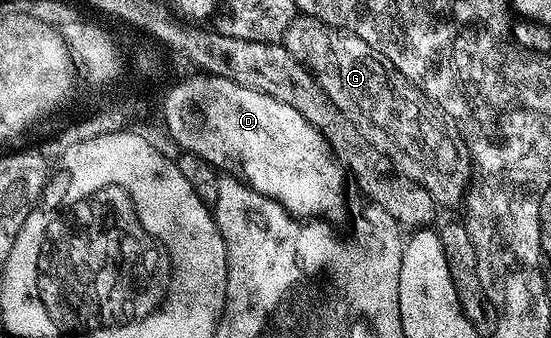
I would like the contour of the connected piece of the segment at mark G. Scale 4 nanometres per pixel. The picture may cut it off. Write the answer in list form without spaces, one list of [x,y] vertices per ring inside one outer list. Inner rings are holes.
[[[297,17],[285,30],[283,44],[286,50],[312,71],[327,97],[331,97],[331,101],[335,101],[335,105],[347,113],[351,125],[355,125],[355,129],[359,129],[359,133],[363,133],[363,137],[367,137],[375,149],[384,153],[401,174],[427,188],[438,208],[462,206],[475,168],[457,124],[445,114],[443,108],[436,107],[415,84],[399,73],[399,69],[395,69],[395,65],[391,65],[391,61],[387,61],[374,47],[367,45],[367,41],[355,34],[329,27],[317,19]]]

